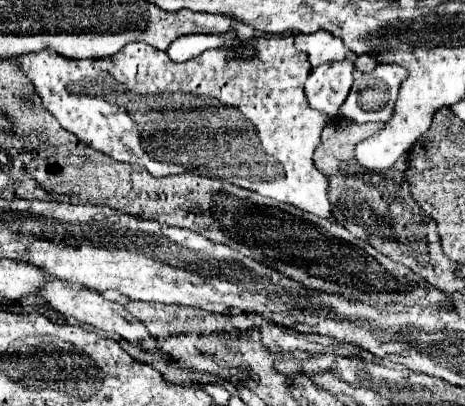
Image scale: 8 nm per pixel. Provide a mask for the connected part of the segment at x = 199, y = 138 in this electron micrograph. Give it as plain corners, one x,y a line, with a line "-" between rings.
290,33
252,37
252,47
256,53
248,59
228,59
224,49
208,49
194,59
176,63
166,51
154,51
148,43
128,43
122,51
106,59
66,59
54,51
40,51
20,55
18,63
26,77
32,79
44,109
88,147
116,161
142,165
154,177
176,173
218,177
330,219
330,201
326,197
328,179
312,161
312,153
320,145
320,133
330,119
308,107
304,83
310,73
310,63
306,55
294,47

